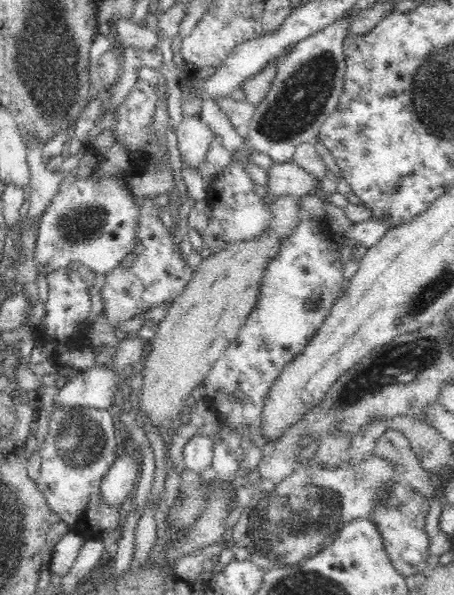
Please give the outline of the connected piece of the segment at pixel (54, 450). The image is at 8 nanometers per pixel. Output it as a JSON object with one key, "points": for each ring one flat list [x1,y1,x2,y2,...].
{"points":[[54,405,53,414,48,423,48,432,40,449,42,465,40,476,36,484,54,514,60,516,61,521,69,526,70,531,80,534,86,540,101,539,108,533,122,526,126,506,114,508,104,504,100,494,100,483,106,473,112,469,114,461,122,452,123,441,118,431,117,417,106,409,91,407,74,408]]}

